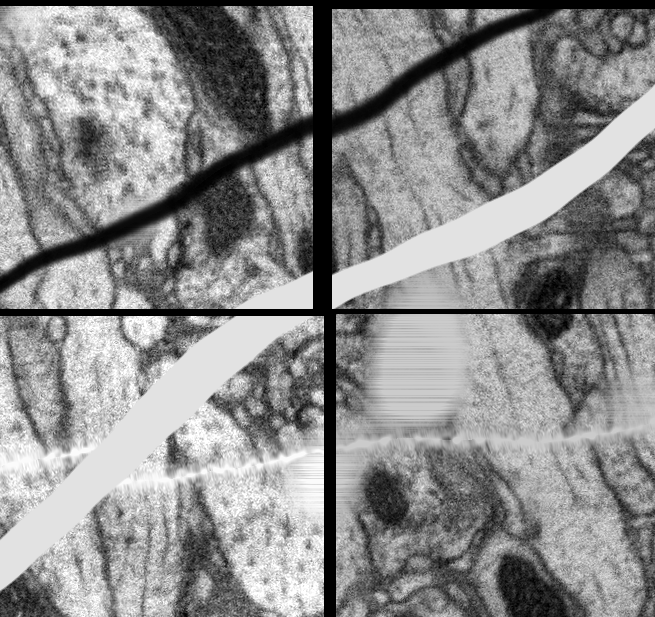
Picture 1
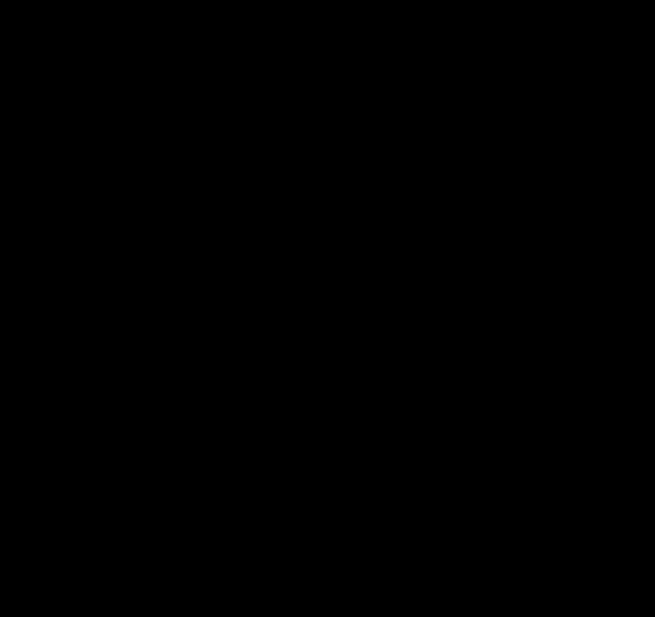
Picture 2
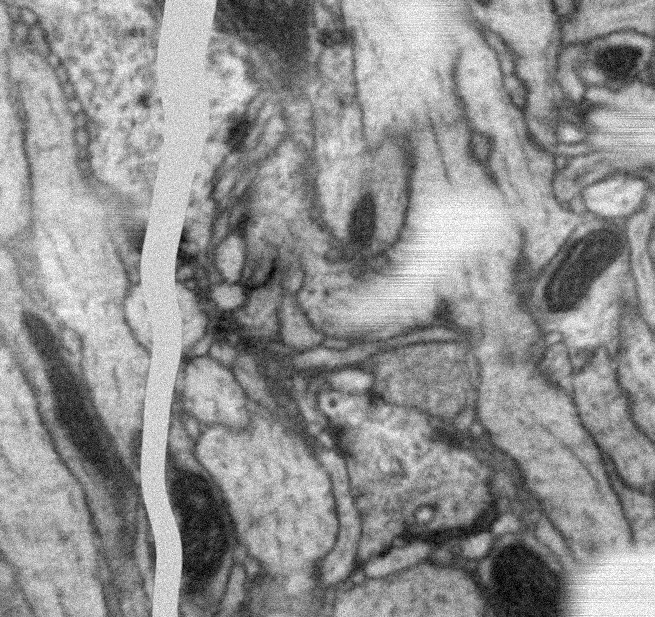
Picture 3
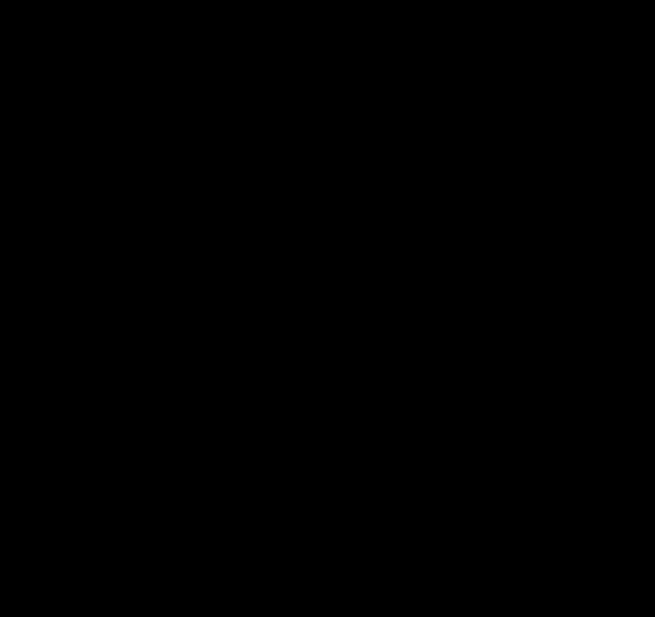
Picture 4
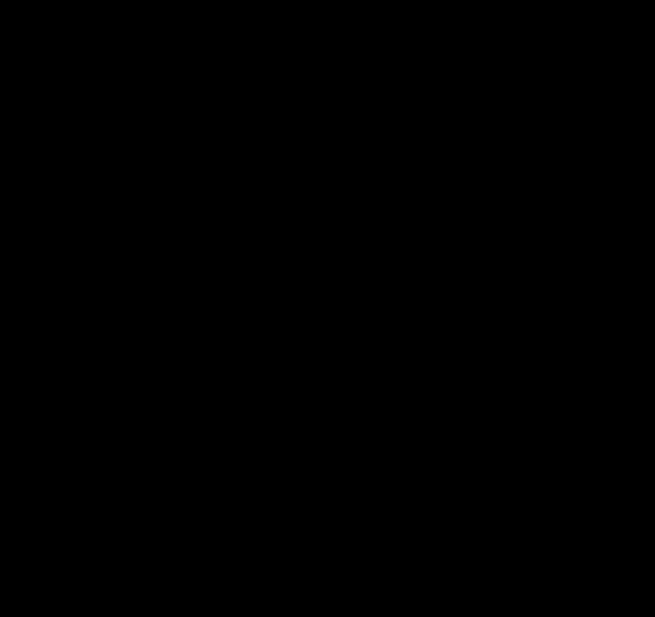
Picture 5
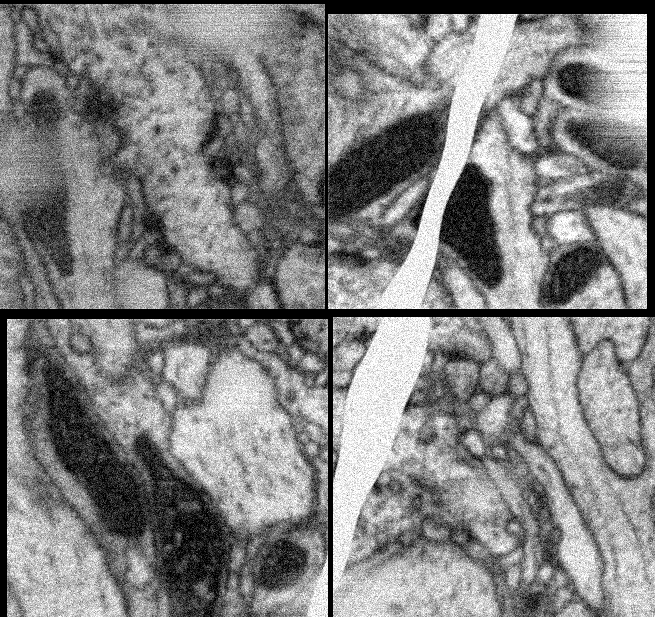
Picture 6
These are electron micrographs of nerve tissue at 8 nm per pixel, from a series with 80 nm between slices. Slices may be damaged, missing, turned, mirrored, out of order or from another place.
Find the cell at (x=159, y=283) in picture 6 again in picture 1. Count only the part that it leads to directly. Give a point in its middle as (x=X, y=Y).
(x=146, y=322)

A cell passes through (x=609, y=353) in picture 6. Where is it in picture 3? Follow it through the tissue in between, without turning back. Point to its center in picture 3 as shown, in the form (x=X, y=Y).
(x=606, y=410)

